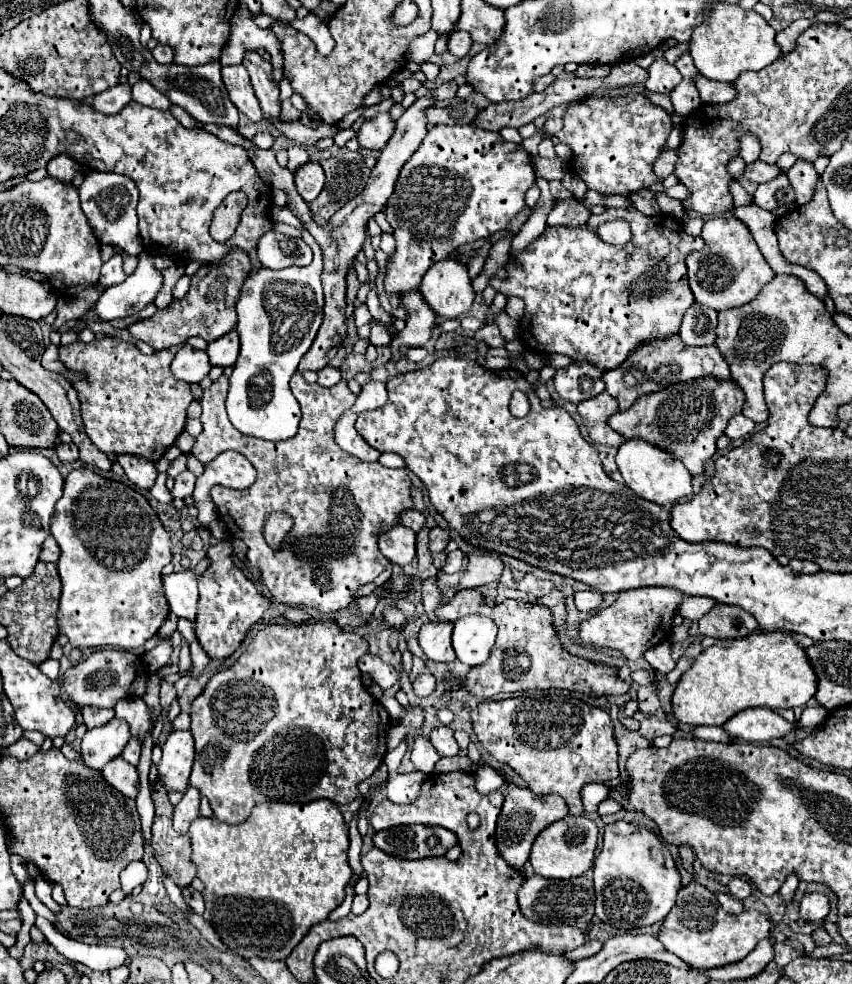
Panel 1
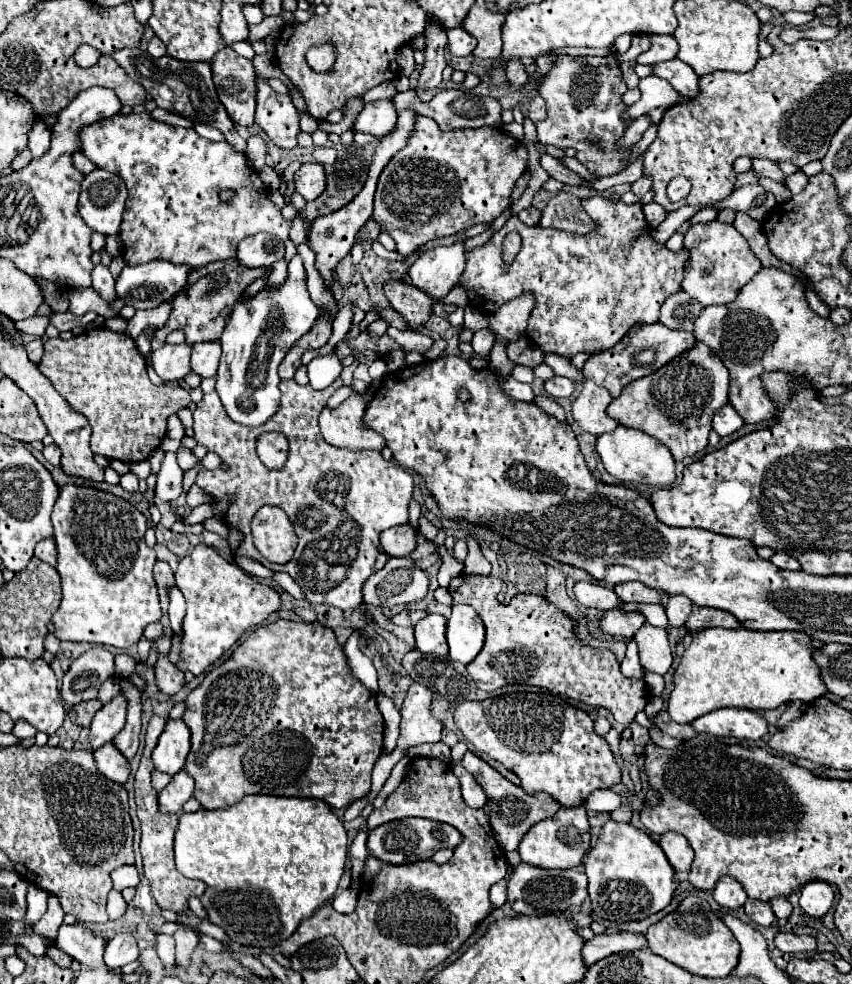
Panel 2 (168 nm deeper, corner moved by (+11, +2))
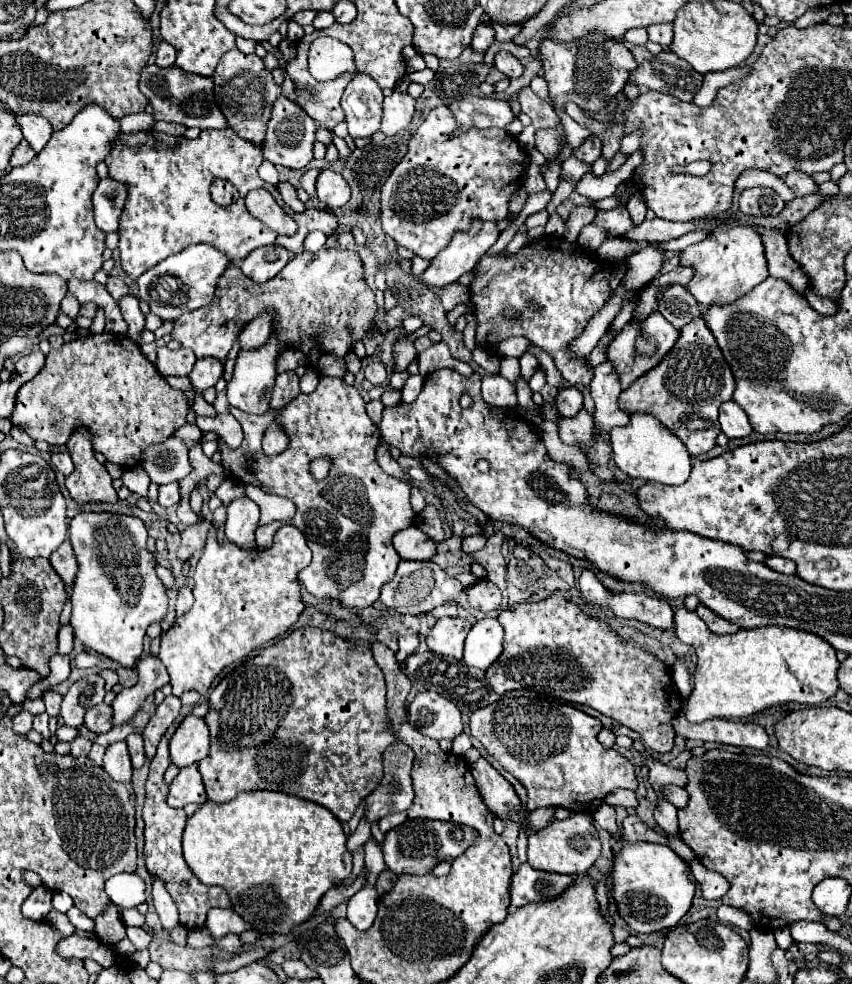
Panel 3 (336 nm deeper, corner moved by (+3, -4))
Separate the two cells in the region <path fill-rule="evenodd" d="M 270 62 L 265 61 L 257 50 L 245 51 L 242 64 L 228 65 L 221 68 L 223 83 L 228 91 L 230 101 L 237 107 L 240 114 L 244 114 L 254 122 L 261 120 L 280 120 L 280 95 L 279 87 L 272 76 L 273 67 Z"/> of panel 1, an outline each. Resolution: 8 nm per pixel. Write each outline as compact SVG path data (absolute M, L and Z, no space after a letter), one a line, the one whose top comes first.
M248 50L245 51L242 65L249 73L255 96L258 103L261 104L264 120L270 121L270 119L273 119L279 121L282 105L279 97L280 89L272 76L272 64L265 61L262 55L257 53L257 50Z
M237 64L222 67L221 75L229 99L237 107L238 112L254 122L264 120L261 104L258 103L251 78L244 65Z

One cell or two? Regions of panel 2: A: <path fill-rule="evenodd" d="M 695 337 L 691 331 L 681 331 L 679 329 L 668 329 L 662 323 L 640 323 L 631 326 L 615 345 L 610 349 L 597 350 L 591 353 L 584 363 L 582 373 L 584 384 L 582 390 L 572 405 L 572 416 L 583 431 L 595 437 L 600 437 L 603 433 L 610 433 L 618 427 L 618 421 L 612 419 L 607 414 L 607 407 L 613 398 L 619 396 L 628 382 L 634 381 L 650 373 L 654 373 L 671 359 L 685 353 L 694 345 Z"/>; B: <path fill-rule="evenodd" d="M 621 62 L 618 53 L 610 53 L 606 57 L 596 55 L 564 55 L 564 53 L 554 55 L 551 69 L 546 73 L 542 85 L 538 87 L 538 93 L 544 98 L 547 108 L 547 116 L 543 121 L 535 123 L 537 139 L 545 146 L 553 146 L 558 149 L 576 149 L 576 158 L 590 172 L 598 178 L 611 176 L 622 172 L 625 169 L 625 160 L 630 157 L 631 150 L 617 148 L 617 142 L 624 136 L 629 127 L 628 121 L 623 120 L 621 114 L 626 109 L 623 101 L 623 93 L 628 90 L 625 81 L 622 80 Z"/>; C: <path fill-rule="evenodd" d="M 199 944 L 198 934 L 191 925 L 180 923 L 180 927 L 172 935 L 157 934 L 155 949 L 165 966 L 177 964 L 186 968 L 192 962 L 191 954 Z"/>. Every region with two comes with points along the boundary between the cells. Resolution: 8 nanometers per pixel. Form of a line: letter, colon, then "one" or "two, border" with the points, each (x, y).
A: two, border (584, 380), (592, 379), (596, 383), (601, 384), (611, 394), (612, 398)
B: one
C: two, border (173, 936), (174, 950), (175, 963)

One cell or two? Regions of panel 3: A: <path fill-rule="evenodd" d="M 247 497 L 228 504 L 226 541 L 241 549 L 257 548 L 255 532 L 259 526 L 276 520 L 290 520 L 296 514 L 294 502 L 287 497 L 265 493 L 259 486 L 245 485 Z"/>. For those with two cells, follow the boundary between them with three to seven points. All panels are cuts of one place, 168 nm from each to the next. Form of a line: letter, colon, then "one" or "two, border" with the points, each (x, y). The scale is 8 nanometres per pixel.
A: two, border (247, 496), (259, 508), (259, 525)

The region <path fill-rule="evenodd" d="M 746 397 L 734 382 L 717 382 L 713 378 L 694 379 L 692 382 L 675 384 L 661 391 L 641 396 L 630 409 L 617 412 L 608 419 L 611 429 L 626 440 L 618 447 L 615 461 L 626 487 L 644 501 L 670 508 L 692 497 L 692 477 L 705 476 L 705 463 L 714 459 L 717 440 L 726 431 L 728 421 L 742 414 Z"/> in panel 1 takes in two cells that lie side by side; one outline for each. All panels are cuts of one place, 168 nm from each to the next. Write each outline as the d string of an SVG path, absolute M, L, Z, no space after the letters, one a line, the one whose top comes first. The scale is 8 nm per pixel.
M713 378L694 379L661 391L641 396L630 409L608 419L611 429L626 440L643 440L674 455L694 477L705 476L705 463L714 459L717 440L726 431L728 421L742 414L746 397L734 382L717 382Z
M634 439L625 440L618 447L616 454L615 461L623 480L625 480L624 485L644 501L670 508L670 506L693 496L692 476L685 465L675 459L674 455L662 451L651 443Z

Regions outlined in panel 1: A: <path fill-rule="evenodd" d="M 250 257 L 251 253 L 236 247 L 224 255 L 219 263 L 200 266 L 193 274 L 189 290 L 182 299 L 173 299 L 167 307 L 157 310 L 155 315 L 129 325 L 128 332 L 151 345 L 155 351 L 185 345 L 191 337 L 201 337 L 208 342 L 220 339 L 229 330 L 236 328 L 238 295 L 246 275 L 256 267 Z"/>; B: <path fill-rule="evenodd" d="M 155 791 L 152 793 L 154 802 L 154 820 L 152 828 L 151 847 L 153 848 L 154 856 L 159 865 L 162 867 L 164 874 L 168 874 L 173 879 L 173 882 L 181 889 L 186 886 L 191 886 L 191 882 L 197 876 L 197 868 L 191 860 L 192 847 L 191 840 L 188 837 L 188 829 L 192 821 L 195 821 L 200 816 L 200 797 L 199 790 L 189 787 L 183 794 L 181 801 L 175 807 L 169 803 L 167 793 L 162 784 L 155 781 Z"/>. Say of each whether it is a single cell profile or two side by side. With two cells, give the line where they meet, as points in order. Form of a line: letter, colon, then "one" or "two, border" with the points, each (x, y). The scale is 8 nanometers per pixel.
A: one
B: two, border (174, 807), (171, 825), (178, 833), (187, 836)

